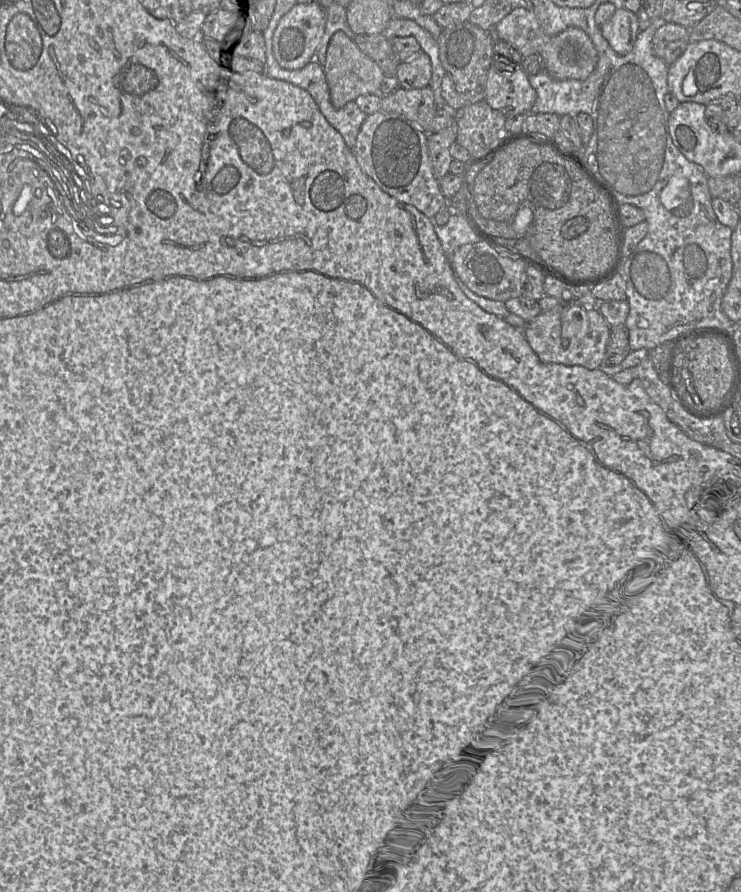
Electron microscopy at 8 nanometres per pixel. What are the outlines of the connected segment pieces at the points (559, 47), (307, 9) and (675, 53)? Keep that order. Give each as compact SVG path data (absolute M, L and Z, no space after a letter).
M515 8L494 27L497 40L512 45L523 57L537 54L543 71L559 80L585 80L596 68L597 51L589 36L580 28L569 27L556 35L547 35L536 16L525 8Z
M318 2L296 3L280 19L272 40L273 55L286 69L299 69L312 61L326 26L326 11Z
M664 23L652 38L653 54L672 65L690 43L689 29L674 23Z

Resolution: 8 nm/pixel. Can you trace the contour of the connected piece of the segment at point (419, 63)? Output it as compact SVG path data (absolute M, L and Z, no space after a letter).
M420 51L412 58L401 61L396 77L400 87L416 89L429 86L432 77L432 65L428 54Z

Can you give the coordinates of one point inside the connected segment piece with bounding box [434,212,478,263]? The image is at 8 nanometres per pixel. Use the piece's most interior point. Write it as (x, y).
(456, 232)

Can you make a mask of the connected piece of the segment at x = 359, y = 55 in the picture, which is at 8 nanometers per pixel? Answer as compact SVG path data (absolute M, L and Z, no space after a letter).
M335 32L329 42L323 68L330 92L330 100L335 108L342 108L364 94L380 93L384 73L377 63L362 52L354 40L344 32Z

